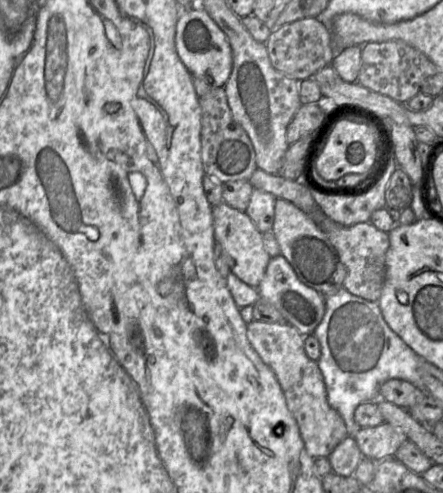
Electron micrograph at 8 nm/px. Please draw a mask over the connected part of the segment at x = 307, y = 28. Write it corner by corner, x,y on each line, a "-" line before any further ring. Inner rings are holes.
314,17
300,19
273,29
266,46
272,66
297,81
313,78
320,69
331,65
334,59
331,30

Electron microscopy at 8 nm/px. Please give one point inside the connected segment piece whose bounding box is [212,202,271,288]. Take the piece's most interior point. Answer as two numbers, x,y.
242,243

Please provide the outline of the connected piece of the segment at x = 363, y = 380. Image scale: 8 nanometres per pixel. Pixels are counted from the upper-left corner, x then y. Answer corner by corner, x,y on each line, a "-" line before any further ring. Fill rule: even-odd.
345,288
325,296
325,314
312,333
319,341
321,355
318,367
323,375
327,399
343,418
348,436
361,428
354,420
354,411
364,402
380,398
381,385
390,379
410,382
424,389
418,372
421,358
387,324
378,302
353,295

